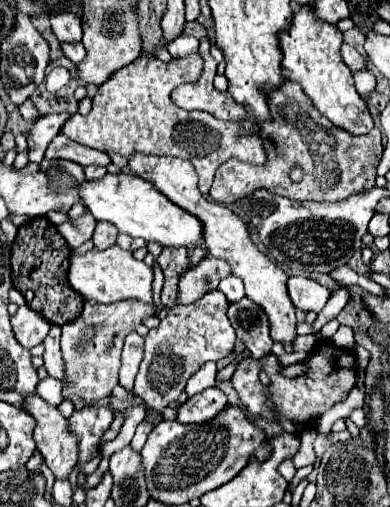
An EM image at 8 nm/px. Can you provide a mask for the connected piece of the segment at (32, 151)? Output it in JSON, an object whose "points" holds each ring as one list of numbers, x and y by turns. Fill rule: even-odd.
{"points":[[61,112,61,114,47,114,41,116,35,126,31,128,29,134,29,162,39,162,43,160,43,154,49,146,49,142,61,132,63,124,71,118,71,114]]}

